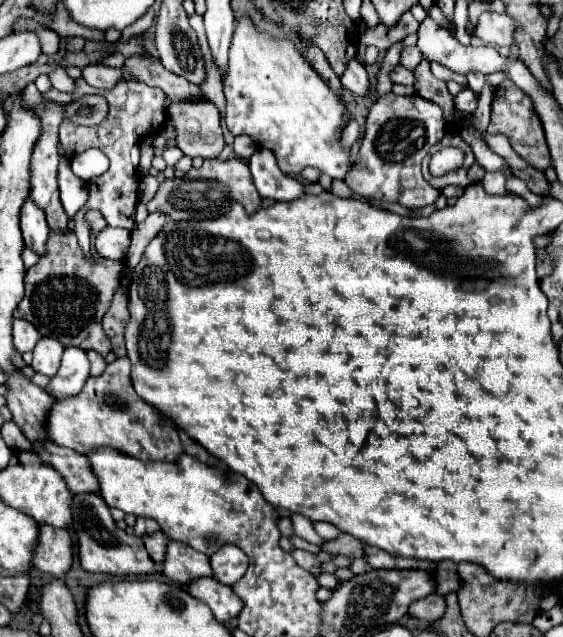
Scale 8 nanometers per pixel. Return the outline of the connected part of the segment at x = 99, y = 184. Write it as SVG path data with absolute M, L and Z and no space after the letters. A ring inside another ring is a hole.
M120 79L112 89L108 89L108 91L96 89L96 93L104 95L108 105L110 105L110 113L100 125L78 127L78 125L72 125L66 121L60 127L60 143L62 143L62 149L64 149L68 159L86 151L88 147L98 147L110 159L108 171L88 183L90 197L88 197L86 207L82 209L82 213L74 215L74 225L76 225L78 237L82 237L84 211L90 211L90 209L98 209L104 215L104 219L108 221L108 225L126 227L126 229L134 227L134 211L138 205L140 177L130 163L130 149L146 135L160 133L160 125L164 125L164 121L166 121L166 105L164 105L166 97L164 97L162 89L148 87L148 85L134 81L134 79L128 79L128 81Z

